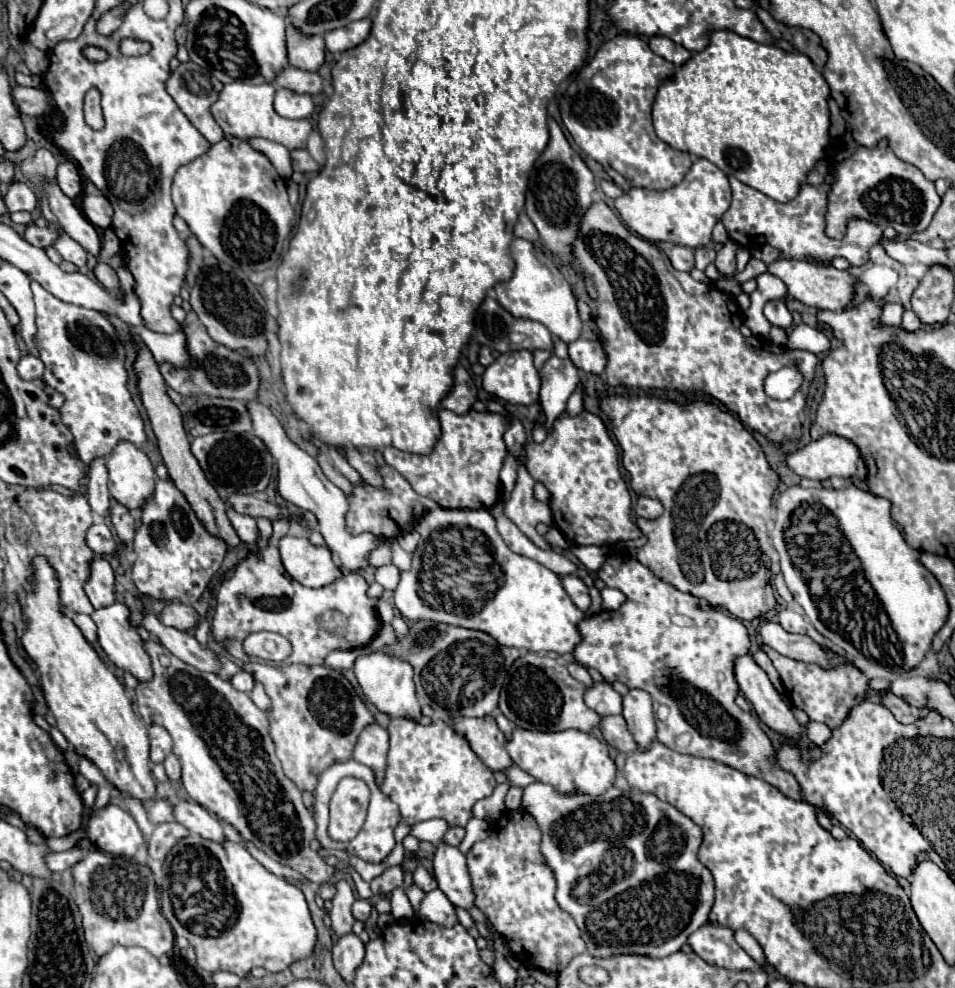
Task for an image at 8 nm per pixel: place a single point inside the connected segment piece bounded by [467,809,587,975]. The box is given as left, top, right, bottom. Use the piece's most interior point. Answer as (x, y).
(513, 886)

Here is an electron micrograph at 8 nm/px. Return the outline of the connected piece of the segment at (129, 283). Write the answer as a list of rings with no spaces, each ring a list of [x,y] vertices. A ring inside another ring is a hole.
[[[119,267],[119,269],[117,269],[117,275],[119,275],[119,281],[121,281],[121,289],[119,289],[119,291],[129,291],[129,289],[133,289],[135,279],[133,279],[133,275],[131,275],[131,271],[129,271],[127,267]]]

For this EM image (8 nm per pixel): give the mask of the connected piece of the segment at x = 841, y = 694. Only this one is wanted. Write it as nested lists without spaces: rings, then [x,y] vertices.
[[[761,645],[761,649],[767,653],[771,659],[777,673],[781,675],[783,687],[787,691],[787,695],[791,697],[793,705],[801,711],[805,711],[809,715],[811,721],[821,721],[825,725],[829,725],[831,729],[837,727],[841,723],[841,719],[845,719],[845,715],[849,713],[849,707],[853,707],[853,703],[861,703],[861,701],[875,701],[875,703],[883,703],[887,705],[895,719],[899,723],[913,723],[919,717],[925,717],[927,711],[925,709],[917,709],[907,705],[903,699],[897,699],[891,691],[885,697],[879,697],[877,691],[871,691],[867,687],[867,677],[863,675],[863,671],[859,671],[853,665],[845,665],[845,667],[837,667],[837,669],[821,669],[817,664],[805,663],[782,656],[767,645]]]

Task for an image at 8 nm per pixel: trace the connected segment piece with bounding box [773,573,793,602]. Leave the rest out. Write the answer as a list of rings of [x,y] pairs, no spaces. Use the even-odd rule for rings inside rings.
[[[778,573],[773,578],[773,585],[776,588],[777,593],[785,599],[787,602],[791,602],[793,600],[793,596],[788,590],[786,583],[784,581],[782,573]]]

